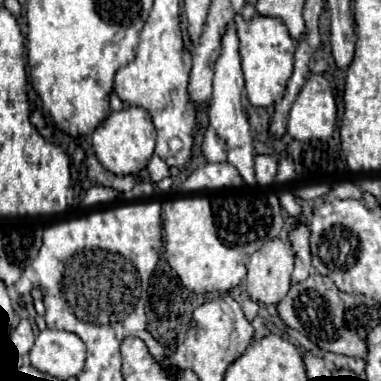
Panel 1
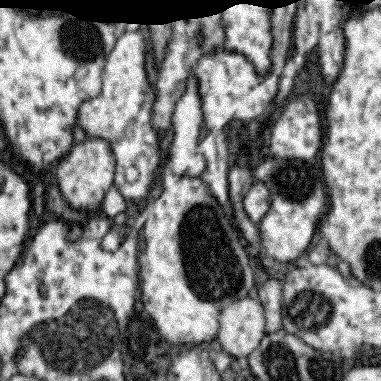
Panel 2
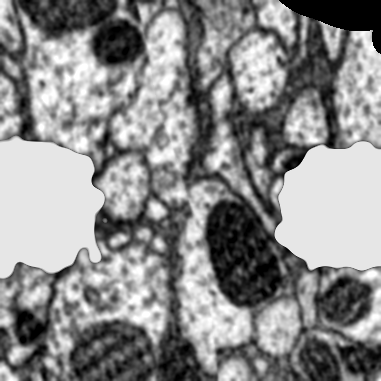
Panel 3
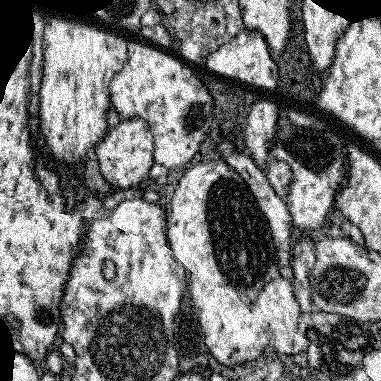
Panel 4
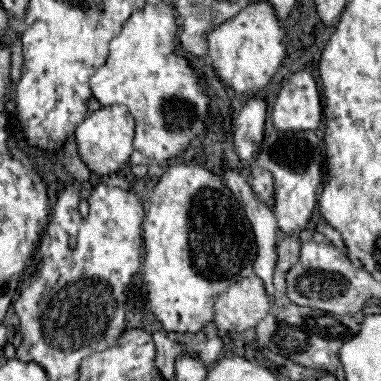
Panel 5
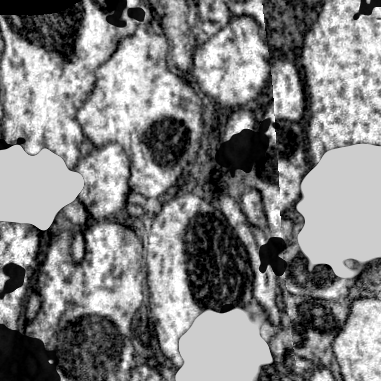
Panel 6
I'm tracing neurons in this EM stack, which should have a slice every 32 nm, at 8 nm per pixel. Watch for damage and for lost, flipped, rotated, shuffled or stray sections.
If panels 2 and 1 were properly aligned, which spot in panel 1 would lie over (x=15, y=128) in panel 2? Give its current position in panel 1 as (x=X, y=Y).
(x=48, y=99)

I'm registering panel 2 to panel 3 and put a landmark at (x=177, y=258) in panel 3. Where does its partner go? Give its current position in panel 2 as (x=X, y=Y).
(x=144, y=233)

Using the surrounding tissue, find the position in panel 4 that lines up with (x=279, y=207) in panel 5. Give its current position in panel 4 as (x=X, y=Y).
(x=293, y=200)

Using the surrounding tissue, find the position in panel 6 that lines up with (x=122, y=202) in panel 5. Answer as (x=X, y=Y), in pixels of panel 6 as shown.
(x=119, y=240)

